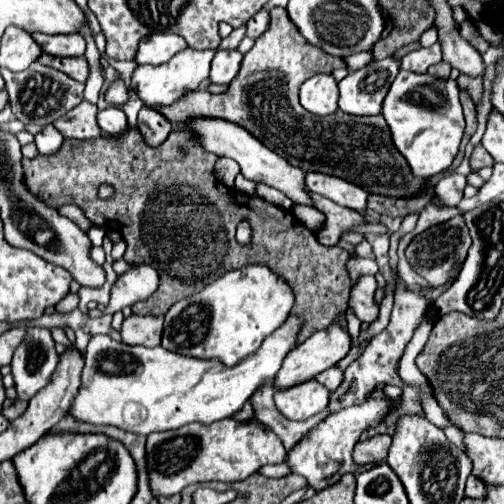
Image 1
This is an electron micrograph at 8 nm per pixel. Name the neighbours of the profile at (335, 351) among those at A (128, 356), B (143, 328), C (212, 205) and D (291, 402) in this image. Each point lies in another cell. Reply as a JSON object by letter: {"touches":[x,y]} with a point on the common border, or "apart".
{"A":{"touches":[282,361]},"B":"apart","C":{"touches":[312,333]},"D":{"touches":[294,385]}}

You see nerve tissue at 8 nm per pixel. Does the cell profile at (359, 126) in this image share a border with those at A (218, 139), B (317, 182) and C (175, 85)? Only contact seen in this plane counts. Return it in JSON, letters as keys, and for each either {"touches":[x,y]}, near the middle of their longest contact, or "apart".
{"A":{"touches":[253,135]},"B":{"touches":[339,177]},"C":{"touches":[179,98]}}

